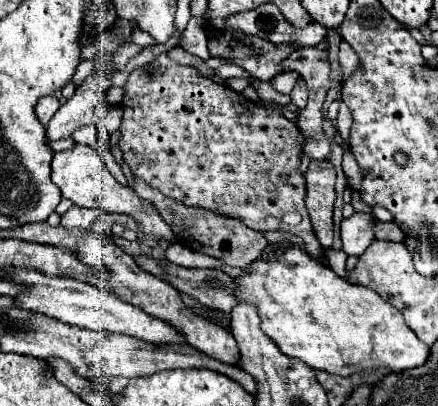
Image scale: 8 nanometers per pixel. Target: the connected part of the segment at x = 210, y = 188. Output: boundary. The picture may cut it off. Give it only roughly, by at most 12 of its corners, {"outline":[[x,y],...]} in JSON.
{"outline":[[167,53],[119,147],[179,203],[299,235],[301,133]]}

